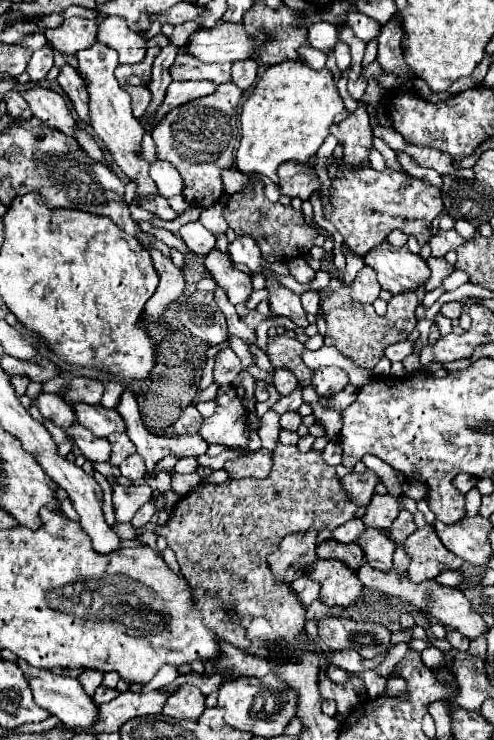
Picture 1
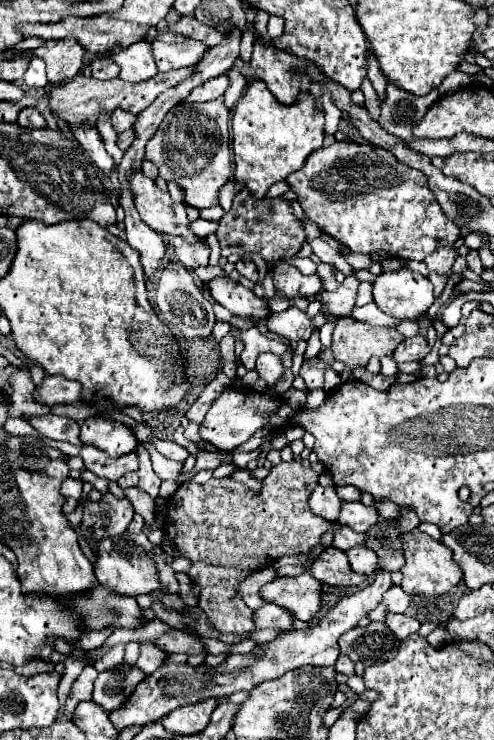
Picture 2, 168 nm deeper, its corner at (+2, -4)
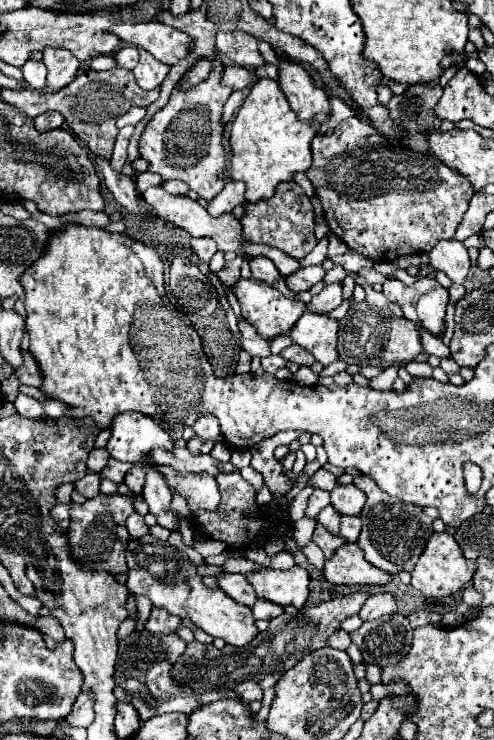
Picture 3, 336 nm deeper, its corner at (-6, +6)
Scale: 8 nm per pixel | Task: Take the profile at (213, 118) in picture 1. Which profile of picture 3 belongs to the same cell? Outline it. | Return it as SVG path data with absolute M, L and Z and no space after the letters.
M216 59L216 73L204 81L204 85L196 85L188 93L172 91L172 97L164 109L160 109L146 125L140 137L140 157L150 163L150 171L160 173L164 181L180 179L188 183L202 199L214 199L226 185L226 163L228 151L224 147L224 123L222 123L222 107L230 97L232 89L220 85L220 73L224 65Z

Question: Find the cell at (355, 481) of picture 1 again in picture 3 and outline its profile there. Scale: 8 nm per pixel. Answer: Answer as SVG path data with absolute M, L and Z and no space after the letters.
M316 489L312 493L312 497L308 499L308 507L306 507L306 515L308 517L316 517L324 507L330 505L330 491L324 491L324 489Z

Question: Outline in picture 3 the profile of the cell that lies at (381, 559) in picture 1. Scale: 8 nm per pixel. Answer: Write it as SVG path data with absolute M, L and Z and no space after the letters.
M354 591L344 597L320 603L312 609L300 611L298 615L282 613L280 617L274 617L270 621L270 627L264 633L258 633L258 637L244 647L226 645L224 649L216 649L214 645L192 641L182 653L180 661L172 663L172 677L180 687L186 687L194 693L206 693L206 691L224 693L228 689L234 689L242 681L262 681L272 673L284 673L300 659L304 659L308 653L328 647L330 635L340 631L340 623L344 619L348 619L354 613L360 613L368 597L370 597L368 593Z

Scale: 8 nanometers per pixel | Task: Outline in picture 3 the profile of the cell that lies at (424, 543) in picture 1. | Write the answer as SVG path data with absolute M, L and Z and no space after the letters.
M446 531L432 533L432 537L424 547L424 553L420 555L416 567L412 569L412 587L416 587L426 597L446 597L466 587L472 581L472 573L474 565L468 559L464 559L462 549L454 541L454 537Z

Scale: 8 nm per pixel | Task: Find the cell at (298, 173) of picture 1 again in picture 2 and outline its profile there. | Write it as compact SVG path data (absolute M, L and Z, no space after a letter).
M334 141L330 147L320 147L320 151L314 151L308 157L300 171L286 177L286 183L290 183L292 191L298 195L306 217L312 219L322 233L334 237L350 251L422 261L426 255L430 255L430 251L454 245L460 233L456 223L452 223L452 219L448 219L436 203L426 175L402 165L388 151L374 145Z

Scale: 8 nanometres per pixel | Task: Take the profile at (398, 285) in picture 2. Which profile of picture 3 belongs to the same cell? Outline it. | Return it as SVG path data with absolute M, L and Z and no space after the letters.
M394 277L384 281L382 293L402 307L406 319L418 327L440 335L444 331L444 315L448 305L448 289L436 279L422 277L412 285L406 285Z

